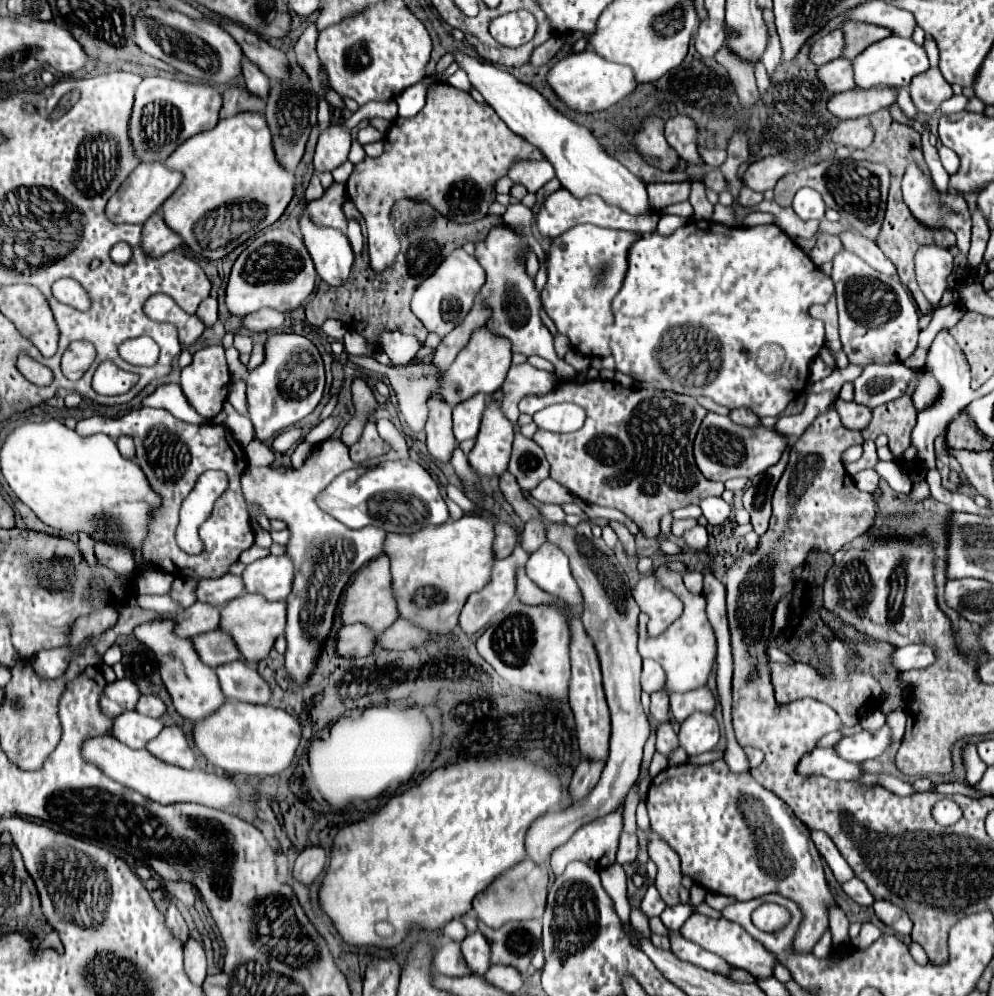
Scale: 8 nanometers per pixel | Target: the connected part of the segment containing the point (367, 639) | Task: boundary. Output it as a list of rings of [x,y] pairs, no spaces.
[[[346,625],[338,633],[340,657],[368,657],[376,651],[376,633],[366,625]]]

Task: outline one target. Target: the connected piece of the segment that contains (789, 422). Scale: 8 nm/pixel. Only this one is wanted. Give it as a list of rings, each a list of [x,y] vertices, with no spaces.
[[[848,365],[846,369],[834,369],[830,377],[812,383],[806,387],[806,403],[804,409],[798,415],[780,417],[774,429],[778,431],[806,431],[806,427],[822,413],[830,409],[834,399],[838,399],[838,393],[844,383],[854,381],[862,373],[862,365]]]

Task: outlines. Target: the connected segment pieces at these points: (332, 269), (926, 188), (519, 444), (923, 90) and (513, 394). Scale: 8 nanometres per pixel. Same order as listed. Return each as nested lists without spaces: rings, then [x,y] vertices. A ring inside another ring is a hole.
[[[306,213],[300,217],[300,231],[320,279],[332,287],[342,287],[348,281],[354,263],[348,237],[336,229],[316,227]]]
[[[910,163],[904,179],[902,179],[902,193],[904,193],[904,203],[908,205],[912,217],[916,221],[922,221],[922,225],[932,227],[932,225],[946,225],[956,237],[956,246],[960,249],[960,255],[966,257],[970,249],[970,229],[972,229],[972,217],[966,199],[958,191],[940,191],[936,185],[924,175],[920,165]]]
[[[516,431],[508,471],[518,479],[518,485],[528,491],[534,489],[546,477],[550,477],[550,463],[546,461],[546,455],[542,453],[540,445]]]
[[[928,69],[926,73],[914,77],[914,81],[910,83],[910,97],[918,113],[932,115],[942,101],[952,97],[952,87],[946,83],[940,69]]]
[[[529,363],[520,365],[511,365],[508,371],[508,377],[502,385],[504,389],[504,399],[502,399],[502,413],[506,415],[508,421],[512,421],[512,425],[518,425],[518,401],[526,395],[542,395],[546,391],[550,391],[555,386],[557,377],[555,373],[545,370],[536,369]]]

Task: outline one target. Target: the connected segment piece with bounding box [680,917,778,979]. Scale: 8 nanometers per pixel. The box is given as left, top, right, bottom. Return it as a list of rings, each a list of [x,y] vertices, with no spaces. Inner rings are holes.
[[[690,917],[680,933],[700,945],[702,949],[710,951],[710,953],[718,953],[720,957],[724,957],[732,967],[740,967],[740,969],[746,969],[748,973],[752,973],[756,979],[764,979],[764,977],[770,977],[772,975],[772,967],[778,963],[778,959],[768,953],[762,945],[758,945],[758,941],[752,941],[752,939],[746,939],[746,931],[738,925],[738,923],[730,923],[730,921],[716,921],[716,919],[710,919],[710,917]]]

